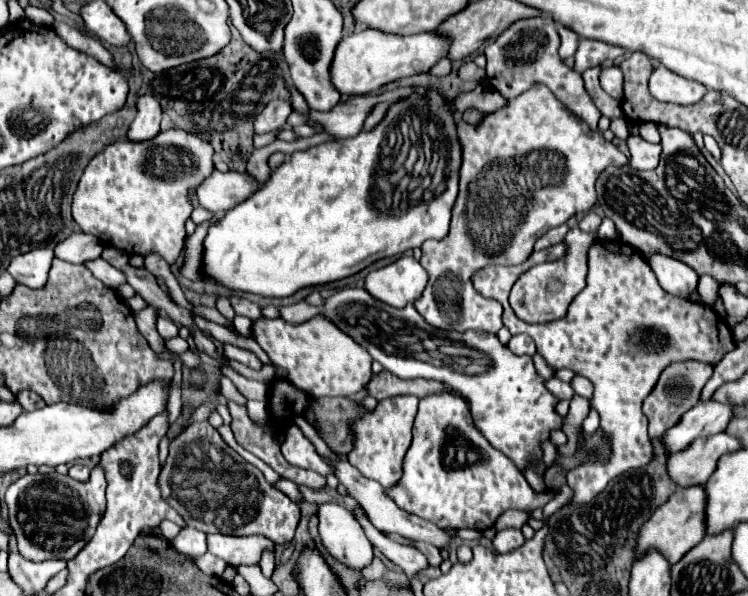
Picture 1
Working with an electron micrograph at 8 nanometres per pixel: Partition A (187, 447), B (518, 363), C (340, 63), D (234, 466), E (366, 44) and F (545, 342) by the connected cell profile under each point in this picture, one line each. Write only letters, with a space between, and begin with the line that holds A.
A D
B
C E
F

